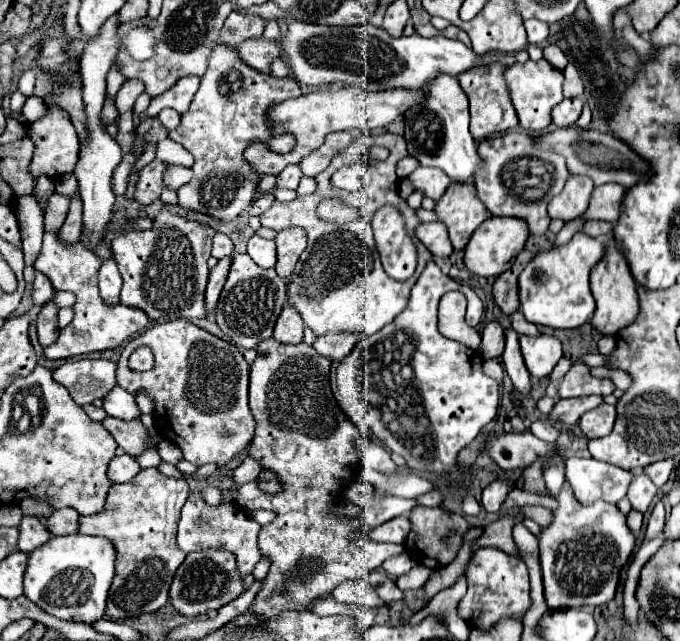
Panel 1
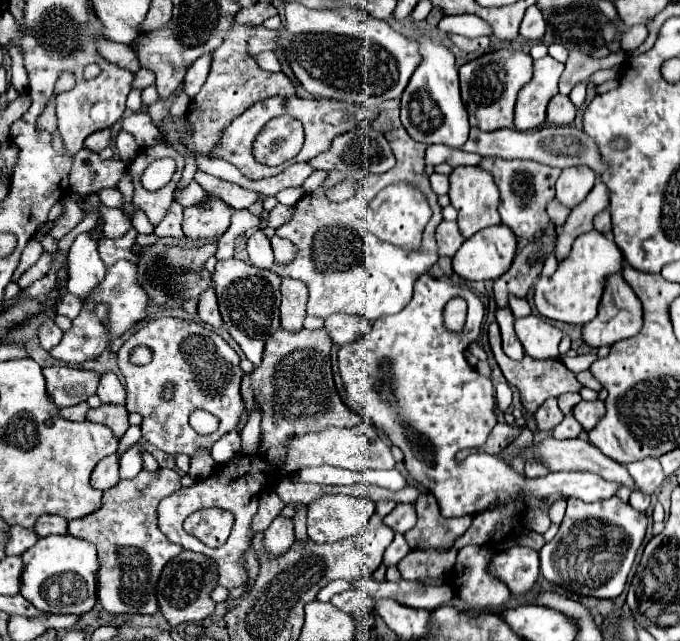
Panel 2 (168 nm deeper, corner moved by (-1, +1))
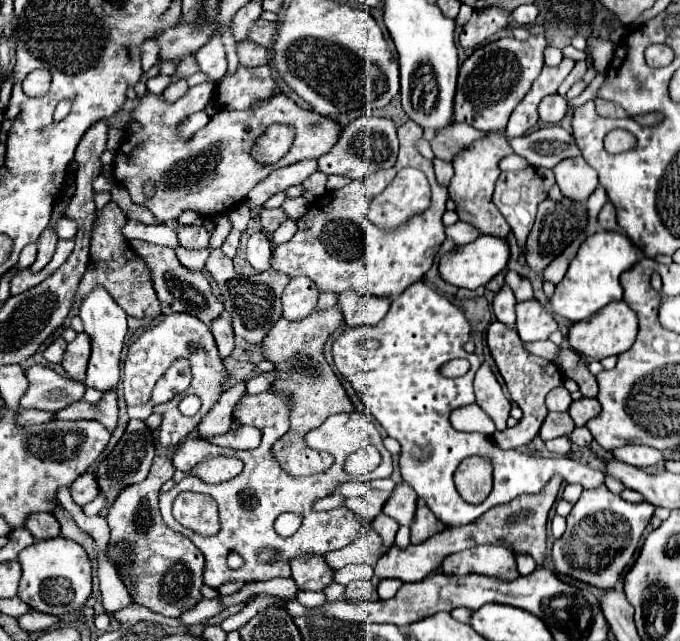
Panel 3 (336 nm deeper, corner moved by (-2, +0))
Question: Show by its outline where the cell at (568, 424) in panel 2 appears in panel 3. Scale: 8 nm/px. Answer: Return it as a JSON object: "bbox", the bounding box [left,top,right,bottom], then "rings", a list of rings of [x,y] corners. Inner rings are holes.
{"bbox":[569,428,593,448],"rings":[[[575,428],[575,430],[569,434],[569,440],[571,440],[573,444],[577,444],[579,448],[585,448],[585,446],[591,444],[593,436],[591,436],[591,432],[589,432],[587,428]]]}

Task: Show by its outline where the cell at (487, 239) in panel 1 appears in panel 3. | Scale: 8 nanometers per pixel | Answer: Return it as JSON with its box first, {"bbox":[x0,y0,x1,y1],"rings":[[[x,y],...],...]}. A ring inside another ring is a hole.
{"bbox":[439,236,509,290],"rings":[[[479,236],[471,244],[463,248],[453,248],[445,256],[441,256],[439,262],[439,274],[445,282],[459,286],[459,288],[469,288],[475,290],[479,286],[485,286],[493,276],[497,276],[509,262],[509,242],[507,238],[497,238],[497,236]]]}

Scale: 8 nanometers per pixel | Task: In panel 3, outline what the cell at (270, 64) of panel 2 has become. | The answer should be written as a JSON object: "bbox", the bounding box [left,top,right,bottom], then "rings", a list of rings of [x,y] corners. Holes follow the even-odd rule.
{"bbox":[237,40,269,66],"rings":[[[251,40],[239,42],[237,44],[237,54],[239,54],[239,64],[243,64],[243,66],[263,66],[263,64],[269,64],[269,58],[267,58],[269,50],[267,48],[259,48]]]}

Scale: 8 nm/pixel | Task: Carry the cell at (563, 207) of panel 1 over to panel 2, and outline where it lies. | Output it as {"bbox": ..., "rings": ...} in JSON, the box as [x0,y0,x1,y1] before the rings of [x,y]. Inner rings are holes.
{"bbox":[556,167,596,207],"rings":[[[568,167],[556,181],[556,197],[566,207],[576,207],[596,183],[596,173],[590,167]]]}

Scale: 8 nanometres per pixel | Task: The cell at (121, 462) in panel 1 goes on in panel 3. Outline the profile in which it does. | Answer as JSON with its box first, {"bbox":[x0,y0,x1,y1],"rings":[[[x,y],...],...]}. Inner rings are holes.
{"bbox":[71,472,99,506],"rings":[[[87,472],[83,476],[79,476],[79,480],[75,480],[75,484],[71,484],[71,496],[79,506],[89,504],[97,494],[99,494],[99,484],[95,478],[95,472]]]}

